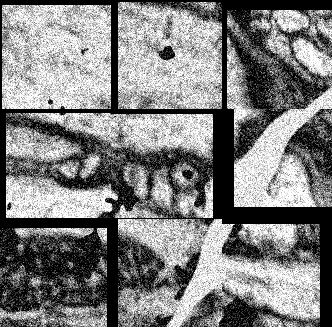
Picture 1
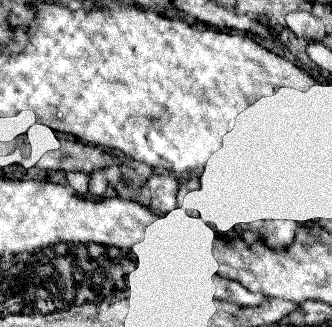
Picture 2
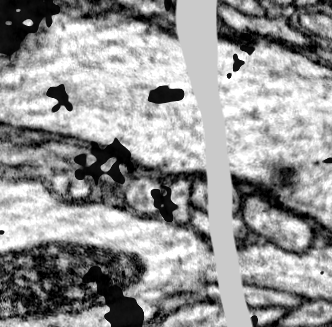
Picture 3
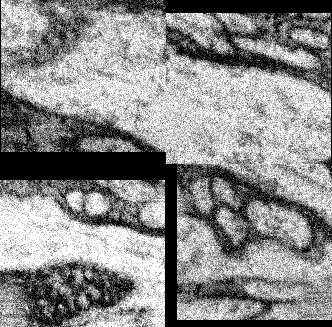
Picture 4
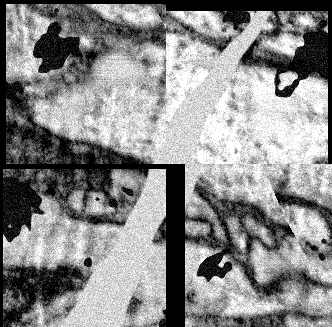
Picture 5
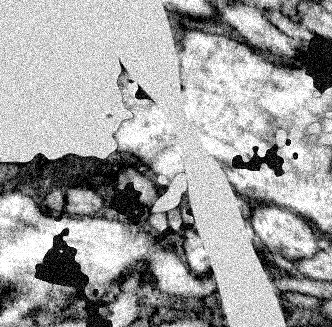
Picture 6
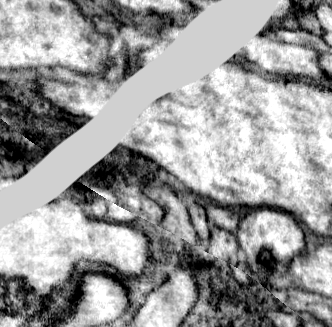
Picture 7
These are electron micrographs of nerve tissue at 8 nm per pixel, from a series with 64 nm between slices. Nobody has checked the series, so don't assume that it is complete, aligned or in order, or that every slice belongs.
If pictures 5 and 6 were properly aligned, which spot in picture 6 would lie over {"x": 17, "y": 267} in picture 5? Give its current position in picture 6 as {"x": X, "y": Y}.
{"x": 6, "y": 271}

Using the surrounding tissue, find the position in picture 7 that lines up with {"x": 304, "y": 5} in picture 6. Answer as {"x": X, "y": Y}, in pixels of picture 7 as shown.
{"x": 295, "y": 9}

